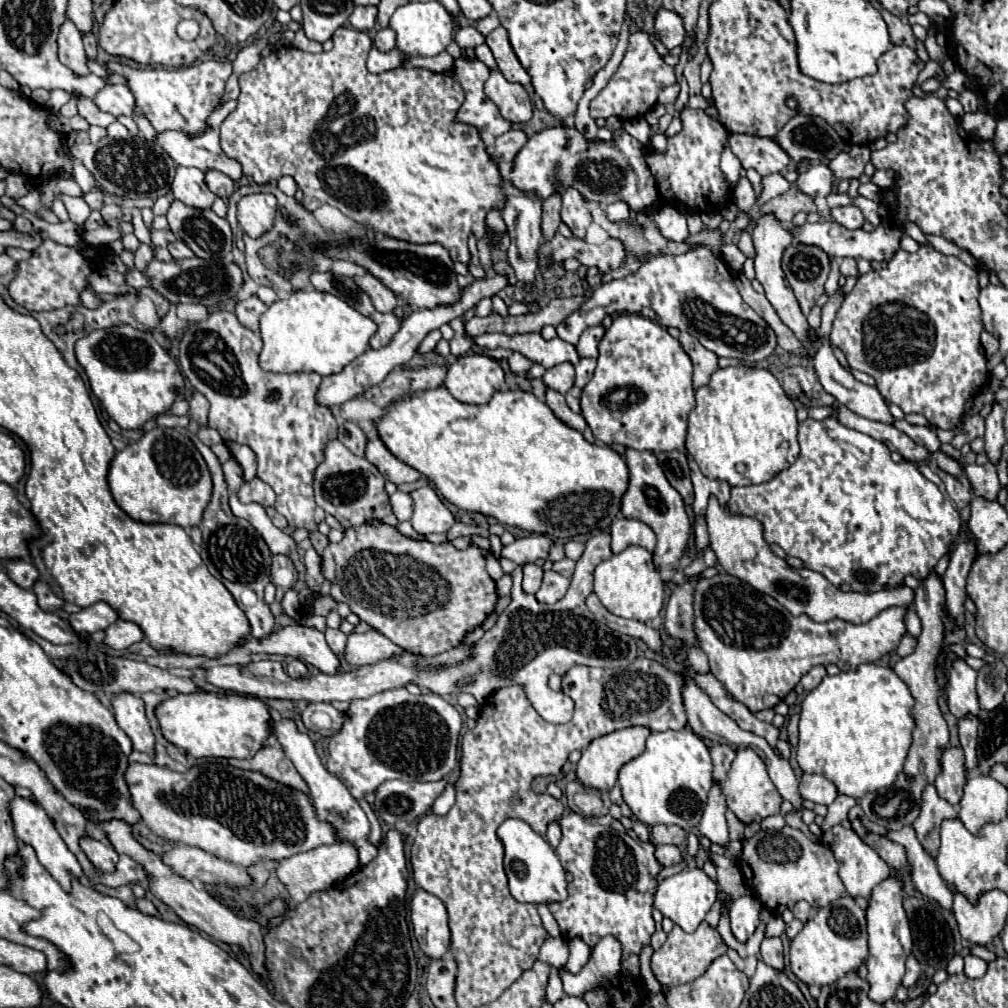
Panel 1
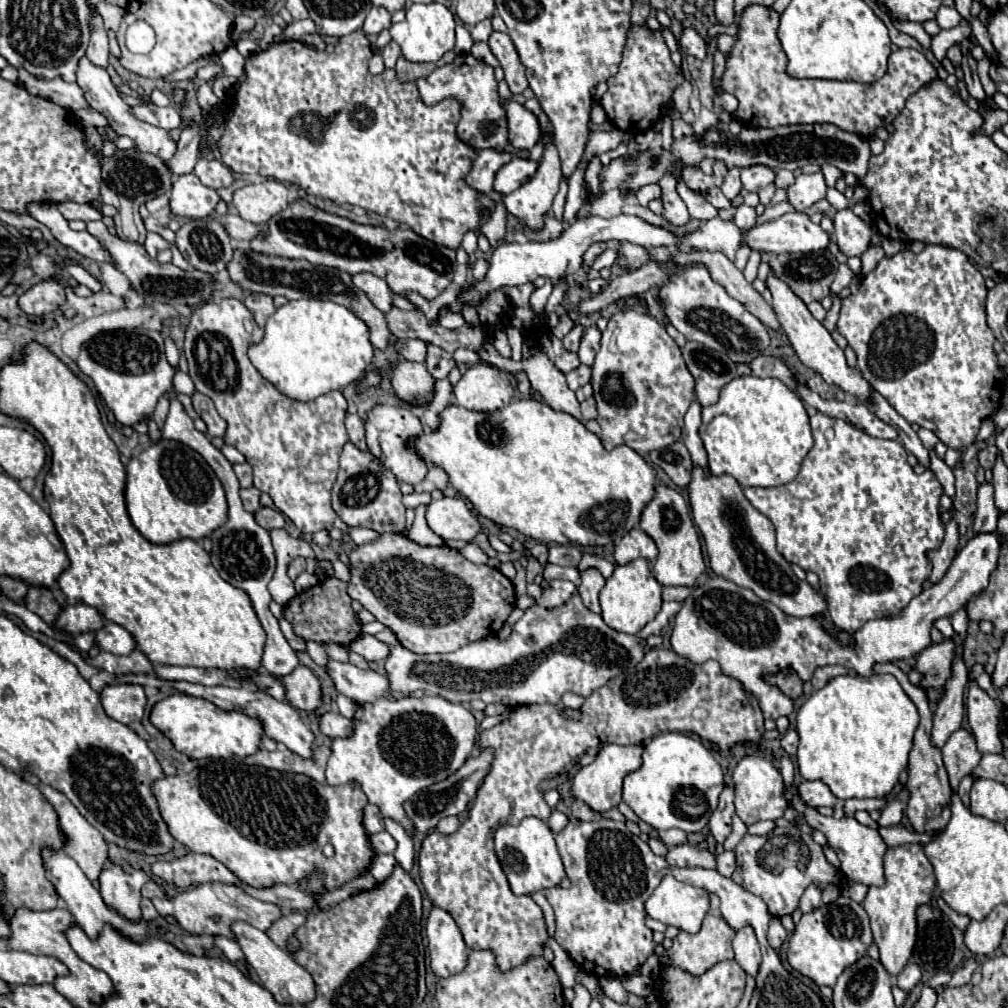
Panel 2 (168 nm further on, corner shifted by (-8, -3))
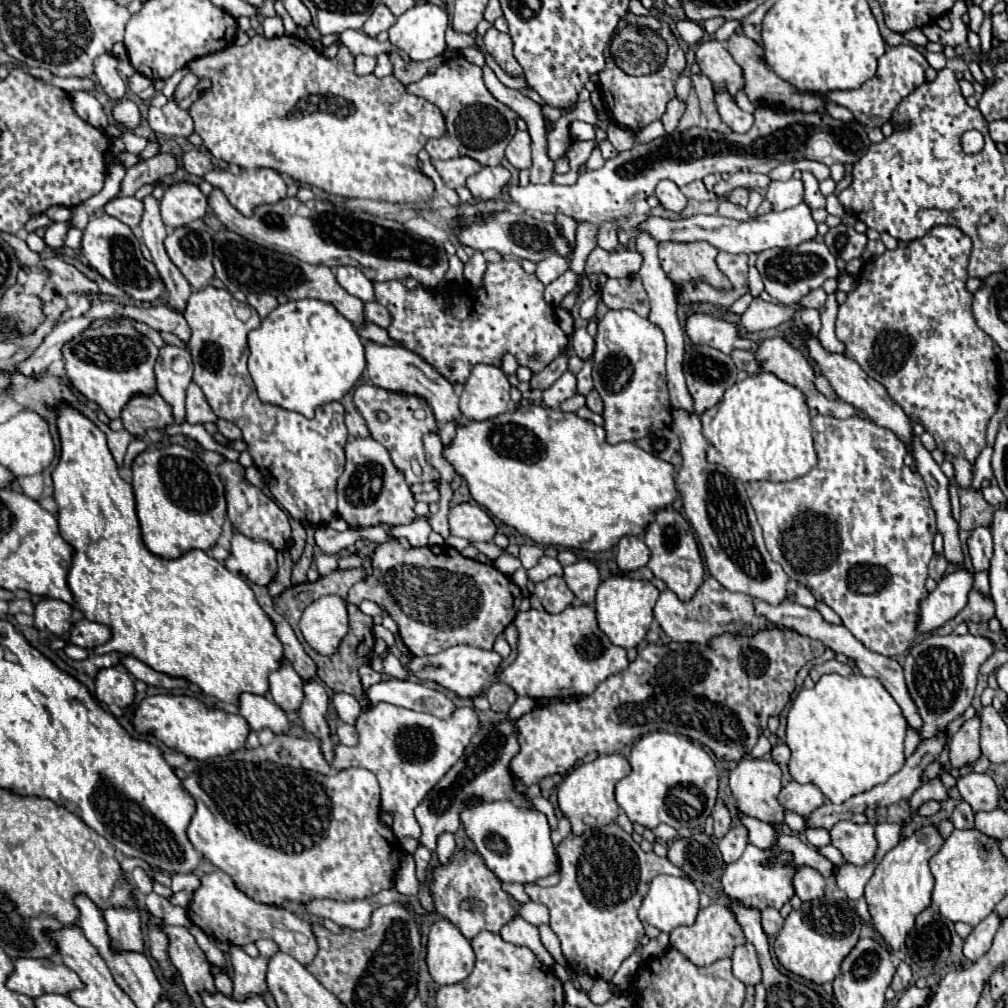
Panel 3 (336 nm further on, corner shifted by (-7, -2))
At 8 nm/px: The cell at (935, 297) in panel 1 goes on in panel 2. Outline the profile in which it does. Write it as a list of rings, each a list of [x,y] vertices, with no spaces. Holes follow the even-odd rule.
[[[925,245],[919,255],[905,249],[893,257],[883,257],[879,265],[863,277],[859,291],[843,299],[837,321],[837,331],[853,347],[857,369],[871,387],[909,423],[931,429],[947,447],[961,453],[973,445],[981,421],[999,409],[1003,383],[1007,379],[999,369],[993,351],[995,337],[983,315],[985,297],[985,279],[963,251],[947,245]]]

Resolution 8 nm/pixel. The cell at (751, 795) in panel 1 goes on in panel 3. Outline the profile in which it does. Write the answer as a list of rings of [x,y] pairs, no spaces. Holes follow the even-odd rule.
[[[744,758],[736,764],[734,770],[730,770],[730,790],[736,800],[736,808],[740,814],[746,814],[750,818],[758,818],[762,822],[774,824],[784,820],[782,804],[778,802],[780,794],[780,768],[770,758]]]

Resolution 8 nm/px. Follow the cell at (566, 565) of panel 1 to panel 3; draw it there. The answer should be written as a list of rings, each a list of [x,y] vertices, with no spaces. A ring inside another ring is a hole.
[[[542,556],[540,562],[528,570],[528,578],[532,582],[542,582],[550,576],[562,576],[562,566],[556,558],[550,558],[550,556]]]

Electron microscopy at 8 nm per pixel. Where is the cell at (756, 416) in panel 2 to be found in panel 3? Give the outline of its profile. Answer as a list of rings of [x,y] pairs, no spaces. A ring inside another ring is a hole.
[[[774,374],[748,376],[730,386],[722,400],[702,416],[702,434],[708,440],[708,462],[722,464],[742,482],[788,482],[816,466],[811,416],[804,394]]]

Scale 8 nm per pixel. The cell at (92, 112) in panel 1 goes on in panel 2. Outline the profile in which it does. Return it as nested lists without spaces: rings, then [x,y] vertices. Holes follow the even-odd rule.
[[[25,69],[19,71],[19,83],[33,95],[51,99],[53,103],[59,103],[61,107],[67,107],[71,111],[79,107],[87,107],[87,101],[83,99],[83,91],[79,91],[77,83],[67,83],[63,79],[45,79],[45,77],[35,77],[27,73]]]

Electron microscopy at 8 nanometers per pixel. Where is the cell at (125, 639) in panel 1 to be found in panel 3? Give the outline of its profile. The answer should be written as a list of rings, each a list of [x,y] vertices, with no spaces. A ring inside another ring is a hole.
[[[76,620],[70,632],[70,642],[86,650],[92,650],[98,644],[106,644],[108,640],[110,640],[110,628],[90,620]]]

